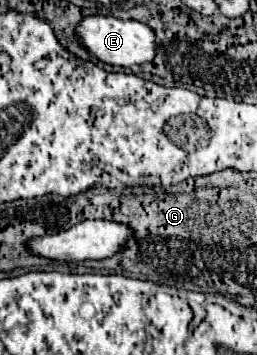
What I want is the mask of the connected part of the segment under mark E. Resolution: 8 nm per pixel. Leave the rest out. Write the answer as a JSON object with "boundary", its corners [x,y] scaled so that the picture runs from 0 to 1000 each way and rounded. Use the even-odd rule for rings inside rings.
{"boundary":[[[335,45],[296,73],[296,107],[319,135],[374,158],[405,180],[521,186],[560,180],[607,152],[607,101],[584,73],[529,56],[467,56],[444,45]]]}

